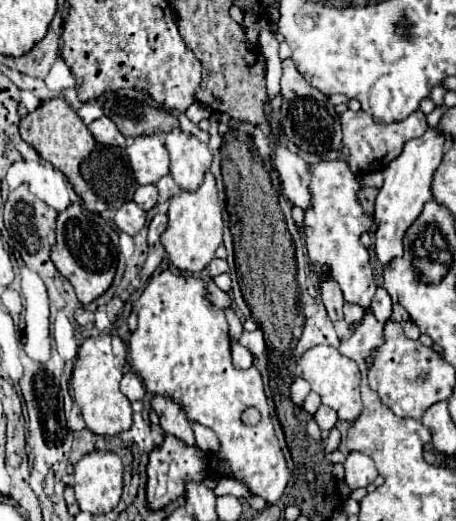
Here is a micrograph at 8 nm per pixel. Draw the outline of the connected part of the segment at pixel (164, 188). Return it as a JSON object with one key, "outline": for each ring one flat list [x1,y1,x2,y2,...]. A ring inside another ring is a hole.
{"outline":[[169,174,163,176,155,186,157,186,157,190,159,190,159,202,165,202,165,200,169,200,173,194,179,192,179,186,173,182,173,178,171,178]]}

